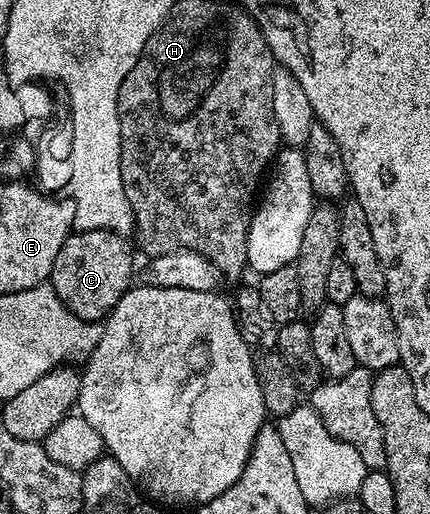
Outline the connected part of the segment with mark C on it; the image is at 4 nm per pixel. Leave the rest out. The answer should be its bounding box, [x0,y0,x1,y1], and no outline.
[49,228,136,322]

